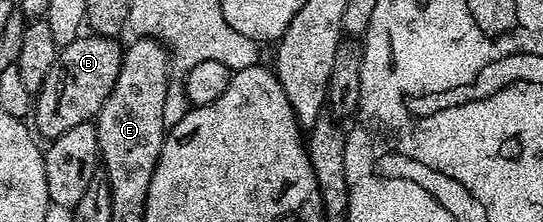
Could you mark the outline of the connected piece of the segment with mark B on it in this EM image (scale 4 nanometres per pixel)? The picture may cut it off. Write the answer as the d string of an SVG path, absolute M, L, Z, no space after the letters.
M83 34L71 44L61 45L58 56L52 62L52 70L48 70L48 78L44 78L32 100L32 124L39 137L54 140L64 134L64 130L91 123L97 117L120 74L124 48L118 42L108 36Z

